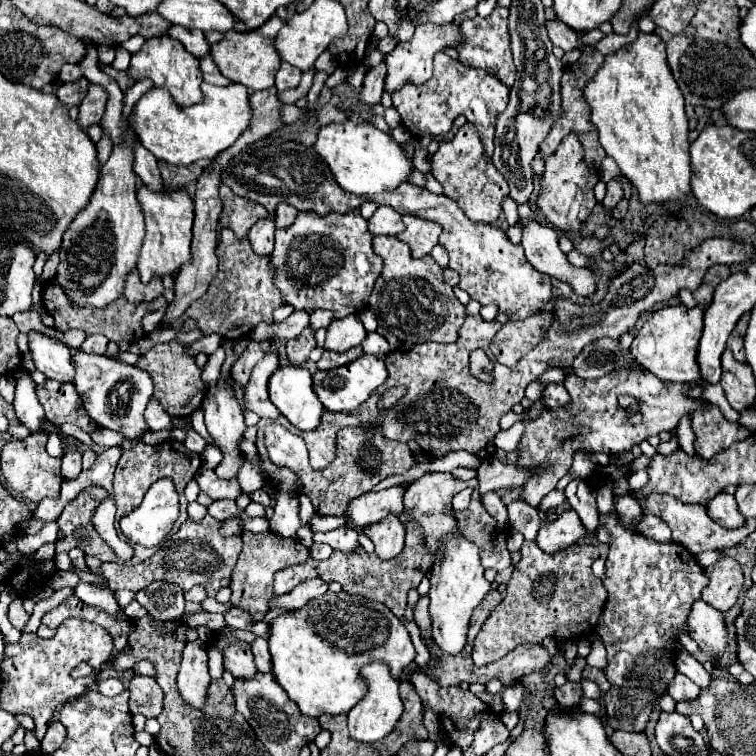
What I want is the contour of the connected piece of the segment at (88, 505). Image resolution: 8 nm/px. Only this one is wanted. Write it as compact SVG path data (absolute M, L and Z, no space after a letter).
M100 486L84 488L62 512L58 518L58 540L56 552L70 552L72 548L82 548L88 556L110 558L110 562L118 562L114 550L96 534L92 518L102 500L110 494Z

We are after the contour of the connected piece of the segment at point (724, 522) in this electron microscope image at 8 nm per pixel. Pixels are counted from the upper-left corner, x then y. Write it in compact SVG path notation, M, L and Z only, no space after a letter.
M724 492L718 494L714 500L708 502L706 510L724 528L740 528L746 522L746 518L740 514L732 494L724 494Z

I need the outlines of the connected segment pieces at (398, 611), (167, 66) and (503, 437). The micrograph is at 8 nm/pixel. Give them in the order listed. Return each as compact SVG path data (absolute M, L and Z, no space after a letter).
M410 522L406 526L406 546L404 550L392 558L392 560L382 560L378 558L376 554L368 554L364 550L360 550L358 554L342 554L342 552L334 552L328 560L308 560L306 564L298 564L298 566L292 566L292 568L286 568L286 570L280 570L276 572L276 580L274 580L274 592L280 596L280 594L286 594L290 592L294 586L298 586L302 580L308 580L308 578L316 578L320 576L322 580L326 582L340 582L344 592L348 594L360 594L364 598L372 598L376 602L382 602L386 604L398 618L404 616L404 608L406 608L406 594L412 586L418 586L420 580L424 578L424 574L418 572L418 568L422 570L428 570L432 566L432 556L428 554L426 546L424 546L424 538L422 538L422 532L420 528Z
M156 36L156 38L146 40L142 50L132 54L132 62L130 62L130 68L126 70L126 74L136 82L150 78L154 82L154 86L166 88L172 94L174 102L180 106L190 106L190 104L202 102L202 98L204 98L204 94L200 90L202 74L200 74L198 58L194 54L188 54L188 50L184 50L182 42L172 40L168 36Z
M516 422L516 424L514 424L512 428L508 428L508 430L500 430L500 432L496 434L496 438L494 438L494 444L496 444L496 448L502 448L502 450L506 450L506 452L512 452L512 450L516 450L514 444L518 444L518 438L522 438L520 422Z

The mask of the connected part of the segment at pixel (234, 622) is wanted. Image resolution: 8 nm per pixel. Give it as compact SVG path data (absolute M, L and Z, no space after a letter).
M230 608L224 614L224 620L226 620L226 626L230 626L230 628L242 628L242 620L250 620L250 616L238 608Z

